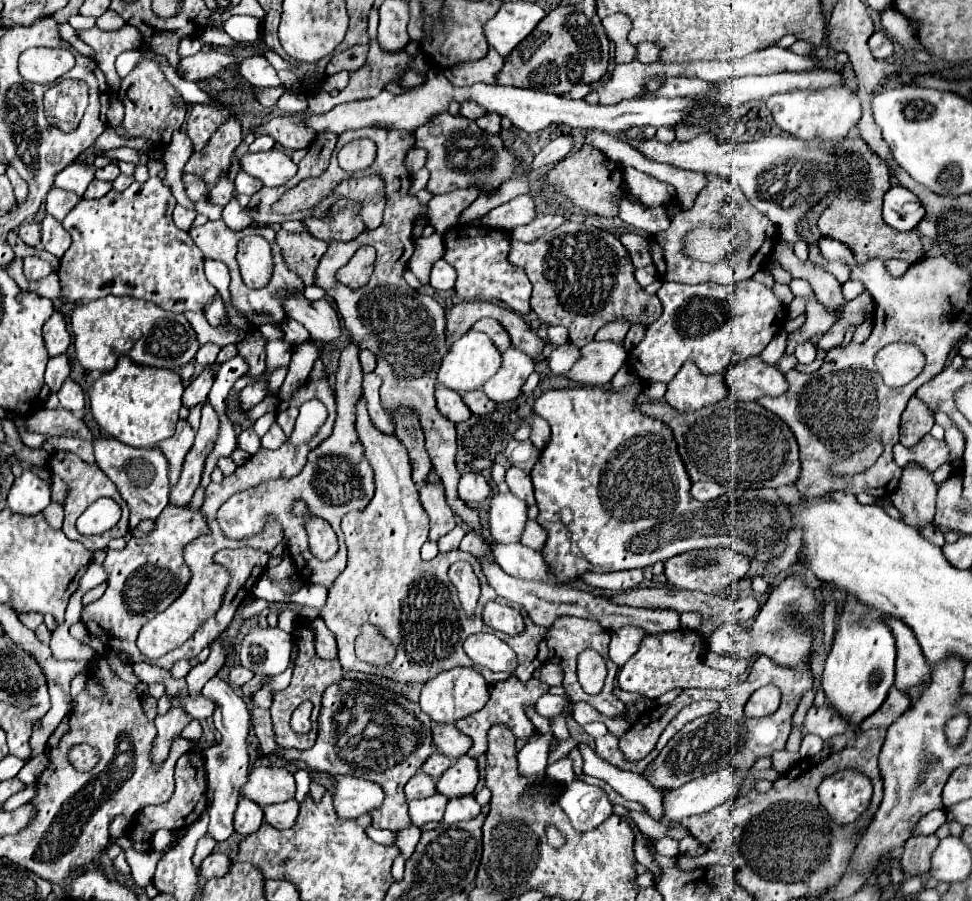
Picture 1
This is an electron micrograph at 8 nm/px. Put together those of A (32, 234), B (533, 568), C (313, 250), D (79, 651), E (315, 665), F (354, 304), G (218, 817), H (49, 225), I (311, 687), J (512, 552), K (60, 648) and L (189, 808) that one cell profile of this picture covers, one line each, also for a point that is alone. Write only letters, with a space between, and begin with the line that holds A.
A
B J
C
D K
E I
F
G
H
L

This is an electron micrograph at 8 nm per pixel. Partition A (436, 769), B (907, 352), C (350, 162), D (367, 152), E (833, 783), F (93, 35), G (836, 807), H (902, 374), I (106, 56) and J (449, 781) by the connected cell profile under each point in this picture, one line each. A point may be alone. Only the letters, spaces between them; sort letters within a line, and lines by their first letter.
A
B H
C D
E G
F I
J

